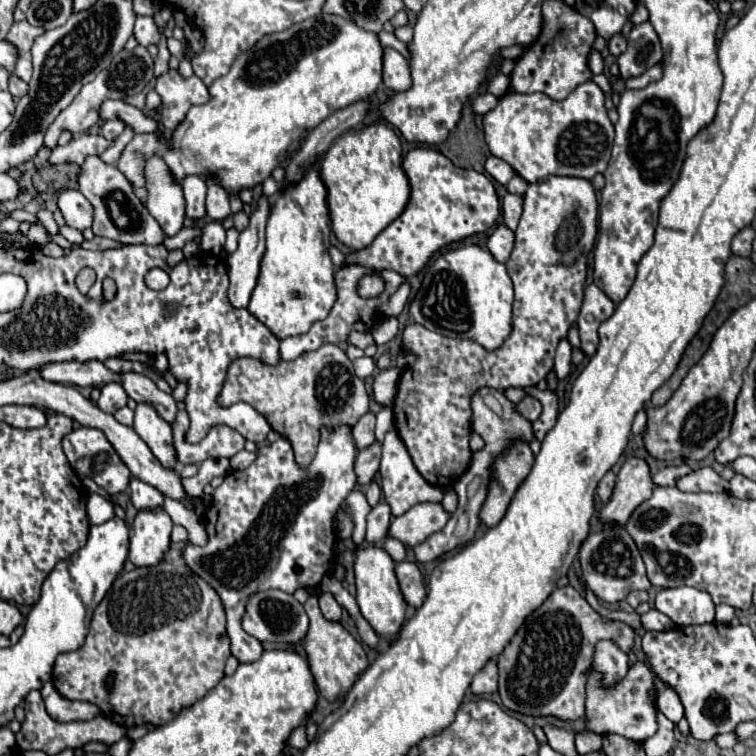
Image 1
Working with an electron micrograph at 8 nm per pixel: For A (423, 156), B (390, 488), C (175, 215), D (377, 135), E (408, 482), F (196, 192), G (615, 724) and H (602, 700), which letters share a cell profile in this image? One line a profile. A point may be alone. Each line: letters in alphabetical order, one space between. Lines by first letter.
A
B E
C
D
F
G H

